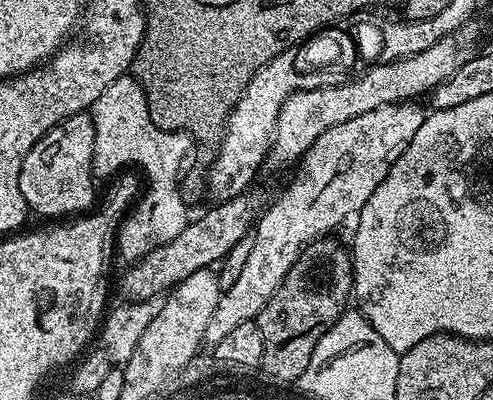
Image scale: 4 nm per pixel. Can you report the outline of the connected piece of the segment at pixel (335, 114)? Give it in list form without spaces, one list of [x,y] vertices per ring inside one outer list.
[[[416,54],[410,58],[400,58],[397,62],[378,61],[377,66],[365,70],[361,75],[350,77],[338,86],[319,87],[314,90],[296,90],[279,108],[279,120],[273,129],[273,141],[267,159],[268,169],[281,170],[291,162],[296,163],[305,157],[309,145],[327,128],[335,128],[335,124],[343,124],[347,120],[355,120],[355,116],[363,116],[363,112],[375,112],[375,108],[383,108],[387,104],[407,102],[428,95],[443,80],[447,80],[450,71],[445,70],[445,62],[437,56]]]

